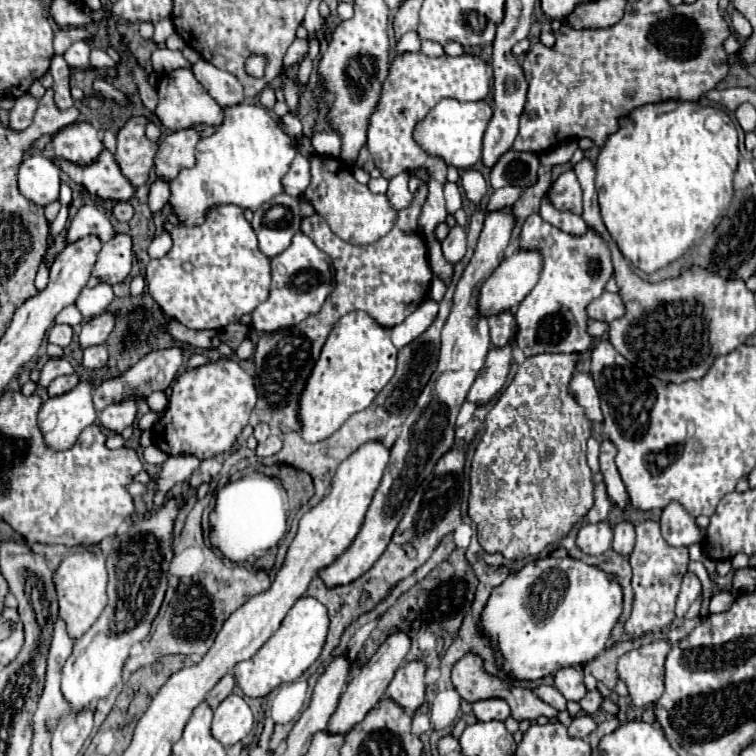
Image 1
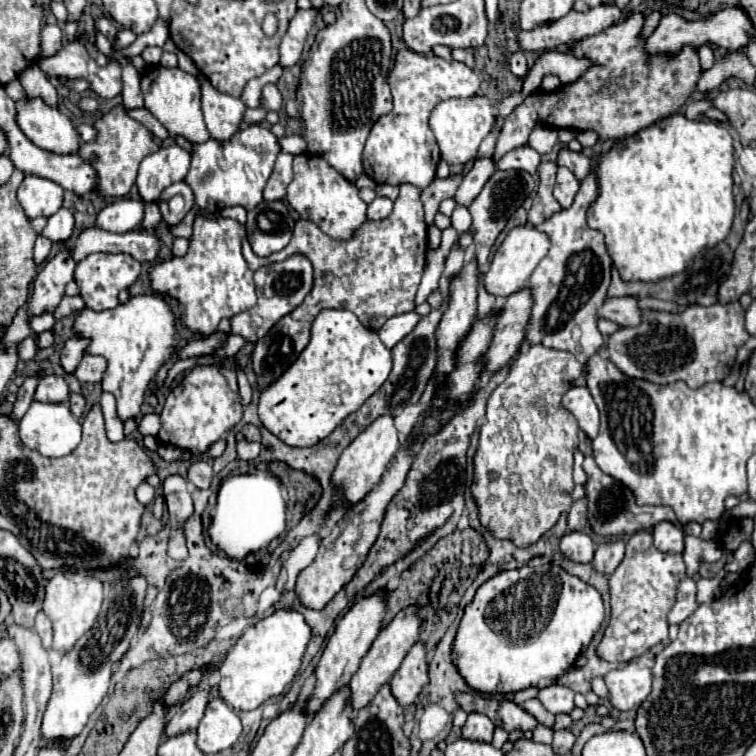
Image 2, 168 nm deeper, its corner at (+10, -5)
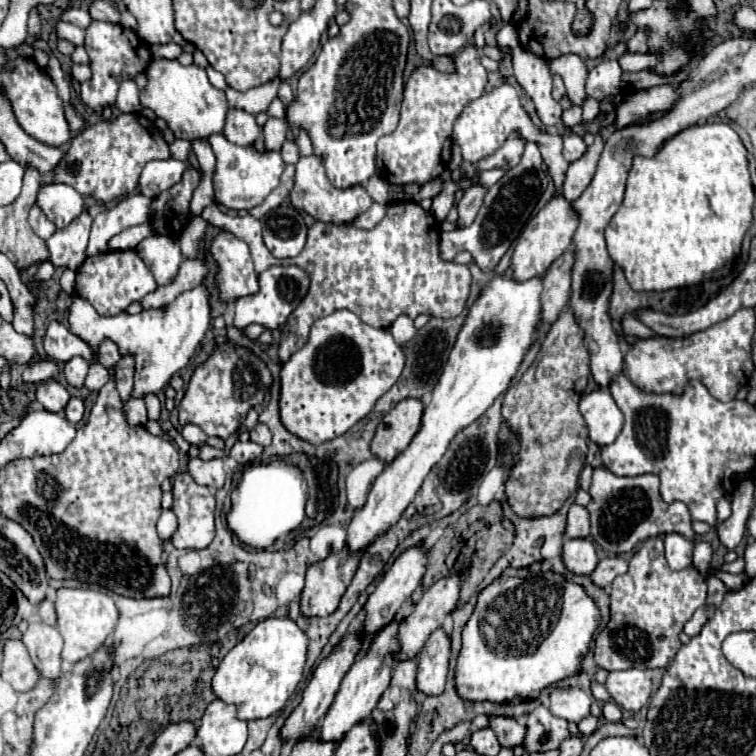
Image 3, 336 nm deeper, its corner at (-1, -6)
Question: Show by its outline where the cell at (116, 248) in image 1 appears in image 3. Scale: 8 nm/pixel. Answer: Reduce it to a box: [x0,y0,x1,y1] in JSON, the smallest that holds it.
[75,251,157,315]

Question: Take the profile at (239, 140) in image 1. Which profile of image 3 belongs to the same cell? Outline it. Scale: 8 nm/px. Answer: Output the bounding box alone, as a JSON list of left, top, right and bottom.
[209,133,285,211]

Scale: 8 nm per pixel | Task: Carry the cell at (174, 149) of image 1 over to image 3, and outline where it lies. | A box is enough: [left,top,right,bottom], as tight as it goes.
[139,159,189,197]

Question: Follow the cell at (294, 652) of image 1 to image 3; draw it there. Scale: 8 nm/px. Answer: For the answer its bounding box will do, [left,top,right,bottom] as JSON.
[213,617,309,721]

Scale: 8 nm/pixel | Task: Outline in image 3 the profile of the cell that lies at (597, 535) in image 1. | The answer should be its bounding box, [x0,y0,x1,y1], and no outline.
[563,539,597,575]

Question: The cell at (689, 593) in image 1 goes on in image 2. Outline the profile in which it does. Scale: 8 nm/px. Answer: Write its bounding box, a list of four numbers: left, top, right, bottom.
[668,578,698,624]

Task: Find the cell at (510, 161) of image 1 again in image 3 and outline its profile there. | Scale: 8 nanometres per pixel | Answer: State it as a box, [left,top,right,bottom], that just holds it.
[439,141,549,271]

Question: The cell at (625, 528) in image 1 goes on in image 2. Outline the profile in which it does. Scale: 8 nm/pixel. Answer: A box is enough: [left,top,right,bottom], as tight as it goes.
[592,540,624,576]

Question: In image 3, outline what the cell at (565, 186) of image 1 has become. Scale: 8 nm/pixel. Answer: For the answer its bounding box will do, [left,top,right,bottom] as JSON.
[563,135,603,203]

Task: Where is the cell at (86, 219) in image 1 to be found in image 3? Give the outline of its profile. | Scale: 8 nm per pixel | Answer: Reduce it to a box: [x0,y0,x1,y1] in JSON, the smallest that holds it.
[137,235,183,285]

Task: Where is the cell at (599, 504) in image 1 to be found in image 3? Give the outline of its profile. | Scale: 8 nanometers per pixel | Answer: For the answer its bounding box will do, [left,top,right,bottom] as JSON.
[565,505,591,539]

